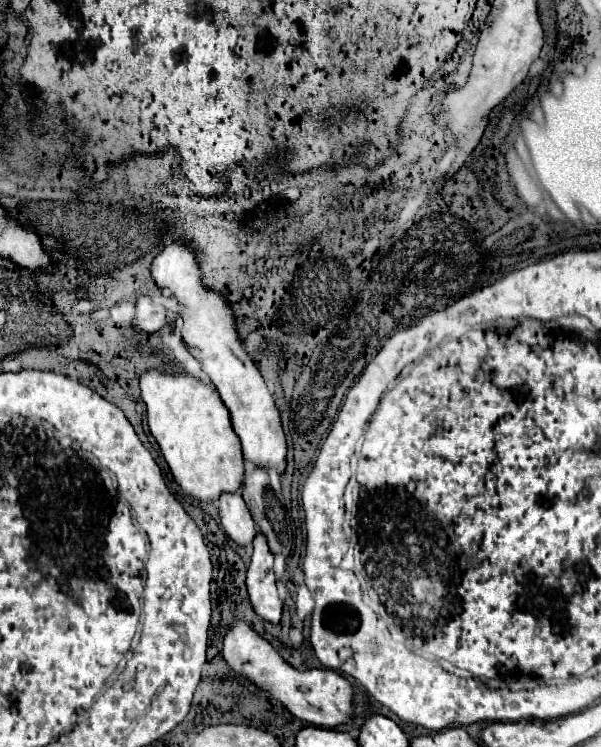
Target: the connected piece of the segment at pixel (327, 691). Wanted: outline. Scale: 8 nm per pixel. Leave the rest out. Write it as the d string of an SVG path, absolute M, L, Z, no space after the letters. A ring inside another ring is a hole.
M236 617L228 625L222 655L232 671L244 675L260 691L268 693L302 721L334 729L352 717L352 685L340 673L332 669L294 669L276 653L276 649L266 639L254 633L242 617Z

